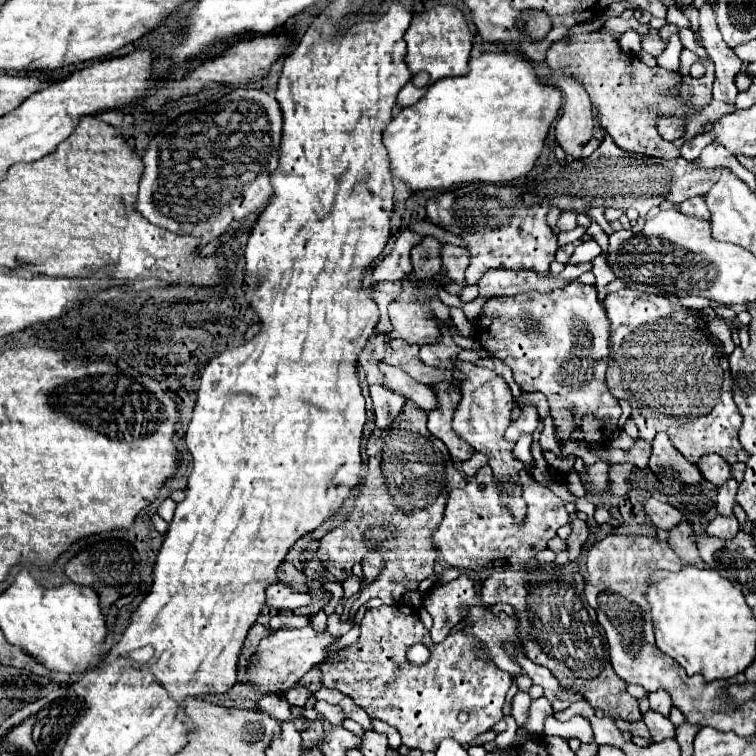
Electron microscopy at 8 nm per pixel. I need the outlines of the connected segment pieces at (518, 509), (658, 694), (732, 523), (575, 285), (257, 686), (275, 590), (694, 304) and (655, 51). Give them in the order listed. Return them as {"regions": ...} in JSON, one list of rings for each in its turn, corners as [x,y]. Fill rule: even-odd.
{"regions":[[[[519,489],[515,491],[515,495],[507,497],[503,503],[511,507],[511,511],[513,511],[513,515],[515,515],[517,521],[521,521],[521,519],[525,517],[525,503],[523,503],[523,499],[521,499],[521,491],[519,491]]],[[[665,689],[649,693],[649,703],[651,703],[651,709],[653,709],[653,711],[657,711],[657,713],[661,713],[661,715],[665,715],[665,717],[669,715],[671,697],[669,697],[669,693],[667,693]]],[[[717,515],[717,517],[707,525],[707,535],[719,537],[719,539],[731,539],[737,531],[739,531],[739,521],[737,521],[735,515],[729,515],[729,517]]],[[[571,281],[565,287],[553,289],[549,293],[531,291],[509,299],[489,299],[481,307],[481,315],[477,317],[477,339],[485,351],[511,367],[513,379],[521,385],[523,391],[539,391],[547,397],[551,417],[555,421],[555,435],[557,439],[561,439],[561,443],[587,441],[589,445],[599,445],[611,439],[611,433],[617,429],[621,405],[609,393],[605,383],[609,361],[609,319],[605,315],[603,303],[597,297],[595,285]],[[529,315],[533,319],[533,325],[537,325],[537,331],[519,329],[519,321]]],[[[303,627],[303,629],[279,629],[273,635],[265,637],[255,655],[251,657],[249,665],[247,665],[247,685],[255,691],[261,693],[285,693],[287,689],[291,689],[295,683],[299,683],[299,679],[315,665],[315,663],[323,663],[327,661],[323,649],[327,645],[331,645],[335,641],[335,637],[331,637],[329,633],[319,635],[317,631],[313,631],[313,627]]],[[[273,583],[267,589],[267,599],[265,605],[273,609],[299,609],[303,605],[309,605],[311,597],[307,593],[297,593],[283,583]]],[[[694,295],[679,297],[679,303],[692,310],[702,310],[706,307],[711,307],[713,302],[713,300]]],[[[651,29],[647,35],[643,35],[643,39],[641,39],[641,47],[643,47],[643,51],[645,51],[645,53],[649,53],[649,55],[657,57],[657,55],[661,55],[661,53],[663,53],[665,43],[659,39],[657,29]]]]}

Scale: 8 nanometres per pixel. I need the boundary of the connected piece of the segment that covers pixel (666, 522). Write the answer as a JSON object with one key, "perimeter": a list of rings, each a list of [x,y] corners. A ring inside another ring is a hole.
{"perimeter":[[[647,497],[643,501],[643,511],[651,517],[653,525],[659,529],[671,529],[679,521],[685,521],[685,517],[675,507],[671,507],[669,503],[663,503],[659,499],[653,499],[653,497]]]}

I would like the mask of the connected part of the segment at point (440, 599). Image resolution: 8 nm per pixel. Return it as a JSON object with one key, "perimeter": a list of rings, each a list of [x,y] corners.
{"perimeter":[[[461,575],[447,585],[429,591],[423,599],[423,607],[433,618],[433,626],[429,632],[435,643],[445,641],[449,631],[463,620],[463,610],[469,605],[483,605],[475,593],[473,581],[467,575]]]}

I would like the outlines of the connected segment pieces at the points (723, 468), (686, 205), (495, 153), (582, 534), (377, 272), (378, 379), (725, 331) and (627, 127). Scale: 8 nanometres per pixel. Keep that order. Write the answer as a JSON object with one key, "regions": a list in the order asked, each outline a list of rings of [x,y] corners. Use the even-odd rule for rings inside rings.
{"regions":[[[[703,455],[697,467],[701,475],[713,485],[723,485],[727,479],[731,479],[731,469],[719,455]]],[[[691,197],[691,199],[683,201],[683,203],[679,205],[679,211],[685,213],[685,215],[693,215],[693,217],[705,217],[705,219],[709,219],[709,209],[705,207],[703,197]]],[[[483,53],[471,57],[465,77],[445,77],[427,87],[427,93],[411,107],[393,117],[383,131],[389,151],[391,175],[411,187],[411,191],[453,189],[469,183],[505,183],[529,173],[543,149],[547,131],[561,107],[561,93],[539,81],[531,63],[519,53]]],[[[578,518],[573,520],[571,527],[573,527],[573,531],[571,531],[571,535],[567,537],[566,544],[567,547],[569,547],[569,559],[575,561],[577,555],[579,555],[579,549],[586,543],[590,531],[586,522]],[[581,525],[583,525],[583,527],[581,527]],[[579,529],[583,529],[583,531],[579,531]]],[[[401,231],[395,239],[395,245],[391,249],[391,253],[384,257],[379,262],[372,272],[371,284],[379,282],[403,281],[405,276],[412,271],[412,264],[410,261],[411,247],[413,243],[417,243],[421,239],[421,235],[413,233],[413,231]]],[[[378,334],[371,336],[359,355],[357,367],[364,369],[366,379],[370,385],[380,385],[385,387],[384,377],[378,368],[378,364],[385,355],[385,335]]],[[[715,317],[713,321],[709,321],[709,333],[721,341],[721,345],[723,345],[727,355],[733,353],[735,345],[733,345],[733,339],[731,339],[731,329],[729,329],[729,325],[721,317]]],[[[593,31],[593,33],[583,33],[581,37],[575,37],[575,39],[563,39],[555,45],[549,47],[547,51],[547,65],[551,69],[557,69],[557,67],[569,67],[569,71],[573,71],[573,75],[579,79],[579,83],[583,83],[585,91],[589,93],[591,101],[595,103],[597,111],[599,111],[599,125],[611,135],[611,139],[625,151],[635,151],[635,153],[641,153],[641,155],[651,155],[651,157],[661,157],[661,159],[677,159],[679,157],[679,147],[699,135],[699,131],[707,125],[707,121],[717,121],[721,115],[729,113],[731,107],[723,101],[711,101],[707,107],[703,107],[703,111],[699,113],[699,119],[691,119],[687,121],[687,131],[683,135],[683,139],[677,139],[677,141],[665,141],[659,131],[657,131],[657,109],[655,109],[655,103],[659,107],[671,107],[671,109],[677,109],[677,97],[675,95],[669,95],[669,91],[673,91],[677,85],[679,85],[679,73],[675,71],[665,71],[661,67],[653,67],[649,69],[647,65],[643,65],[635,55],[625,55],[621,53],[619,45],[617,45],[617,39],[613,39],[611,35],[607,35],[605,31]]]]}

